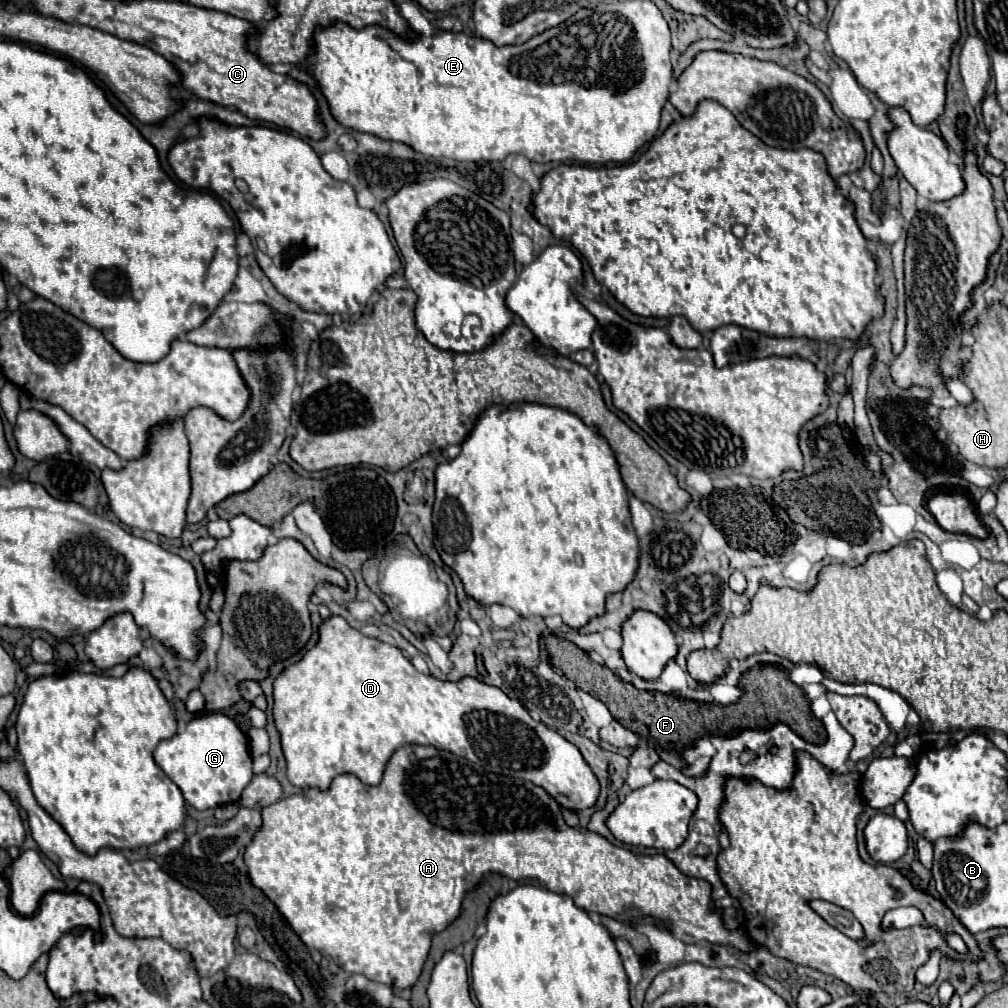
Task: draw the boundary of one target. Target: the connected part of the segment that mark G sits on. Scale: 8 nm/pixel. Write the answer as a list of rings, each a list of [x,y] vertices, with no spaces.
[[[206,713],[189,722],[181,723],[172,739],[166,739],[156,747],[154,761],[182,789],[186,803],[196,809],[238,801],[254,775],[246,735],[222,713]]]

